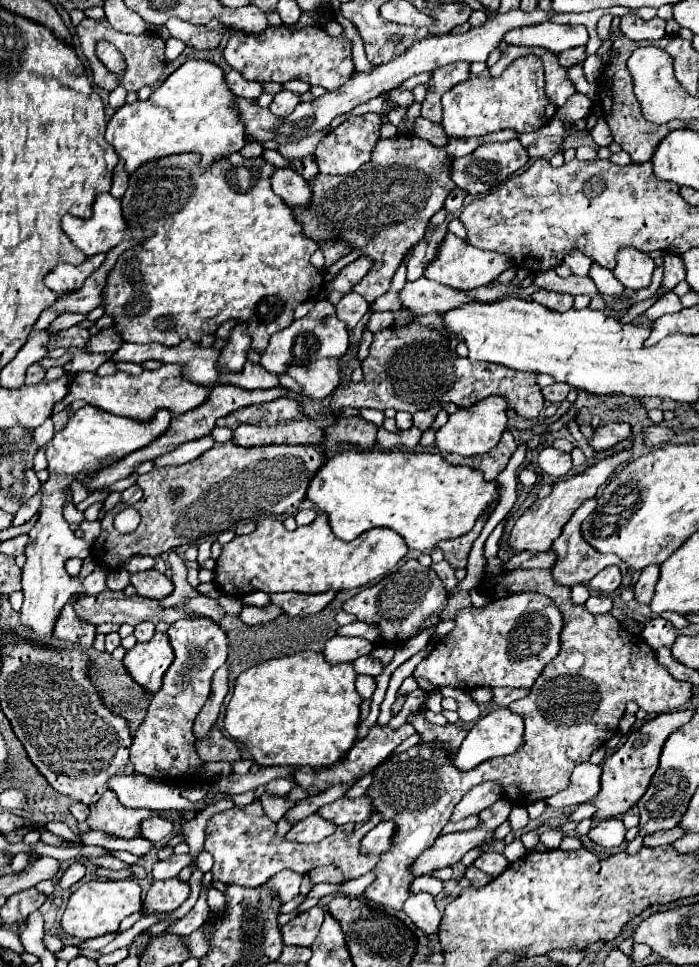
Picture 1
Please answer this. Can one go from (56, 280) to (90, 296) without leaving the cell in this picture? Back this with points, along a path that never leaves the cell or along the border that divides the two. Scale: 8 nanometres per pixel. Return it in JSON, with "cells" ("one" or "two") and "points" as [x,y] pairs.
{"cells":"two","points":[[58,296],[72,294],[74,291],[80,290],[84,286],[86,279],[102,266],[102,263],[106,260],[106,254]]}

